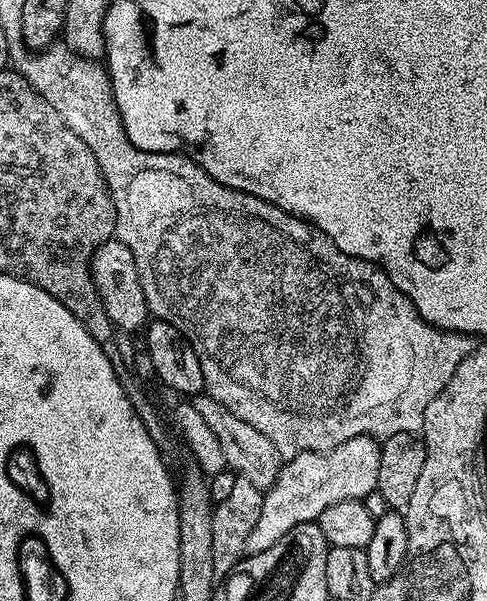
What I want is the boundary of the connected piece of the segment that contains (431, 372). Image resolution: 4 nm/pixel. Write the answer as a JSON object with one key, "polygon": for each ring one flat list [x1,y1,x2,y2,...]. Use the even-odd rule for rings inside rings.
{"polygon":[[61,42,30,56,33,57,30,58,29,65,23,68,25,79,37,89,44,100,51,102,51,106,59,110,63,122,67,122,67,126,71,126,71,130,75,130,75,134,79,134,79,138,87,142,87,150,95,154,95,162,99,162,99,170,109,188,117,214,116,239,123,241,127,250,131,250,131,258,135,258,139,282,143,282,143,294,147,298,150,313,156,319,166,320,189,339,201,363,205,392,208,395,215,397,227,410,231,410,235,418,243,418,247,426,255,426,259,434,267,434,267,438,271,438,271,442,275,442,275,446,285,454,329,452,329,444,337,447,353,439,353,432,357,432,357,428,369,428,369,420,365,420,365,404,361,404,361,412,357,412,357,420,361,420,361,424,357,424,353,416,349,416,349,420,341,416,341,424,337,424,337,420,333,420,333,408,337,408,337,400,369,400,369,404,385,404,385,400,409,400,409,408,413,408,413,424,423,422,431,398,441,393,443,386,449,381,449,375,467,354,466,341,461,333,442,332,440,328,432,328,413,309,412,302,394,288,389,275,381,271,378,265,371,264,368,260,360,260,358,256,343,254,329,237,318,232,305,220,279,210,279,206,263,198,255,198,246,192,236,192,233,188,215,182,215,178,211,178,194,160,180,152,139,151,123,130,123,122,113,100,113,89,109,87,106,69,96,59,75,58,74,53],[333,424,337,424,337,432,341,432,341,436,333,436,333,440,329,440]]}

